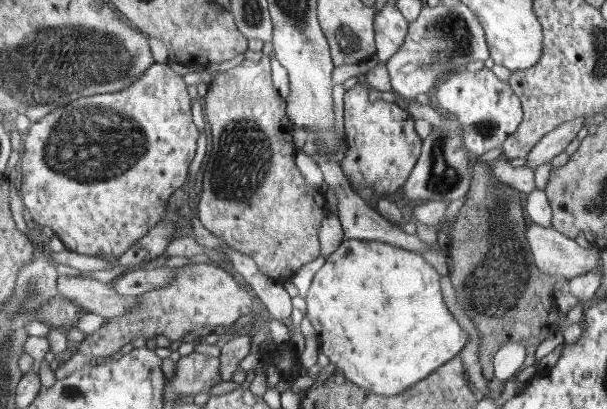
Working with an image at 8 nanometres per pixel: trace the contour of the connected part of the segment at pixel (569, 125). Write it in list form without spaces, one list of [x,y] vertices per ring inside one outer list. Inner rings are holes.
[[[580,117],[564,122],[563,125],[540,138],[538,144],[524,158],[523,166],[535,170],[539,164],[550,162],[553,156],[564,151],[566,145],[576,137],[576,132],[581,129],[584,119],[585,117]]]

